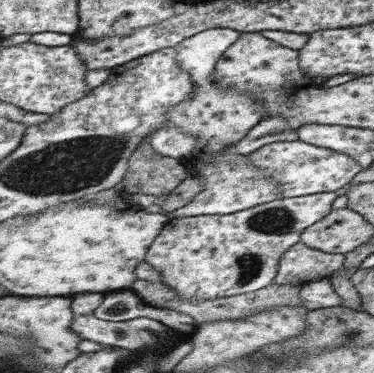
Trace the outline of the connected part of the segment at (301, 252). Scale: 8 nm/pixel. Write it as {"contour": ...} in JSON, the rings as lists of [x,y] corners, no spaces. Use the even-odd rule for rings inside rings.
{"contour":[[[300,241],[282,253],[277,275],[271,284],[282,286],[288,283],[300,283],[308,285],[328,279],[343,267],[345,259],[345,254],[324,253],[308,247],[303,241]]]}

